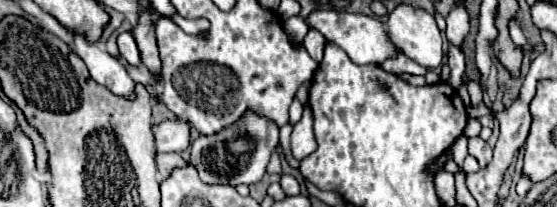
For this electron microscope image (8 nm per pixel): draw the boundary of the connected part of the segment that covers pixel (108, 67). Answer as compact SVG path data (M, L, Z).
M104 28L103 34L97 43L90 43L84 35L76 35L74 51L82 57L82 61L86 63L86 67L90 71L90 77L96 83L106 85L116 95L124 95L124 97L132 99L134 81L128 77L128 73L120 65L120 61L106 51L105 43L111 33L112 30Z

